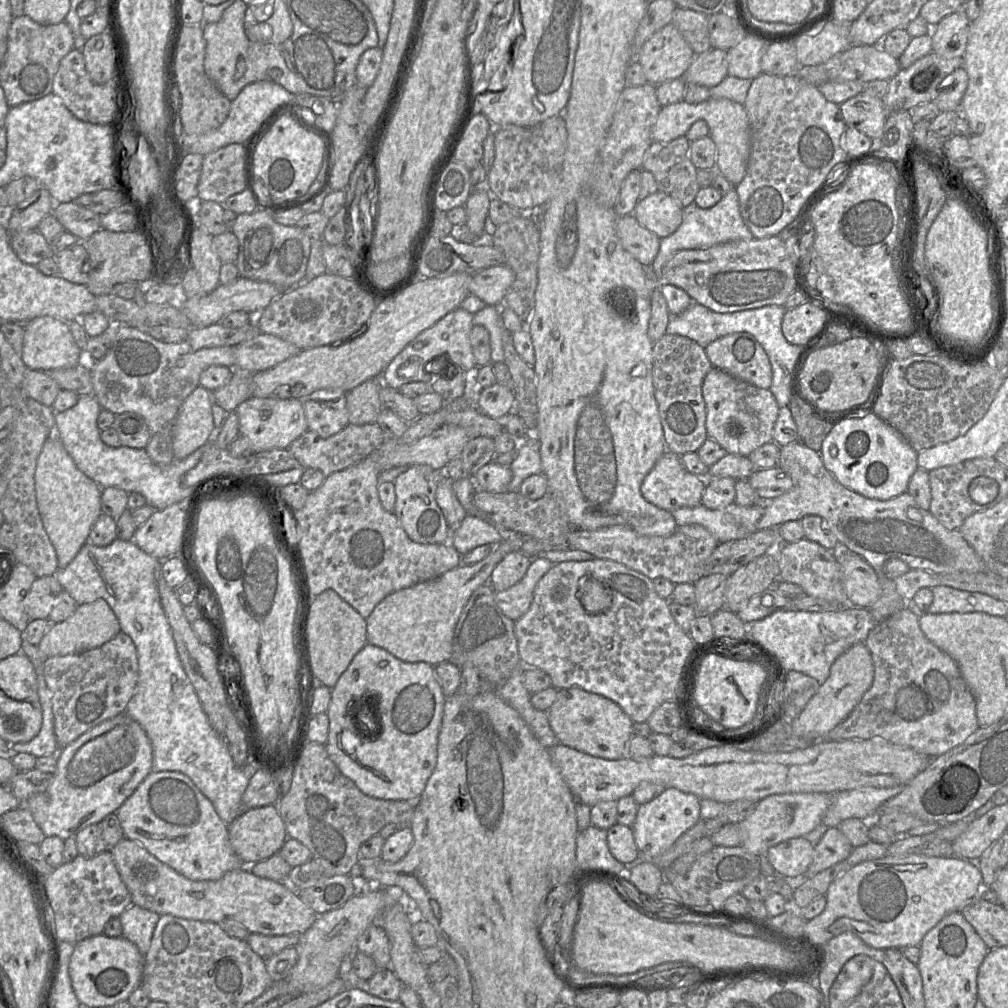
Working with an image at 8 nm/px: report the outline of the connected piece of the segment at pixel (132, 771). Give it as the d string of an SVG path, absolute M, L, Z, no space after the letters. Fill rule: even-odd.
M121 713L88 730L59 750L56 771L47 788L32 795L25 806L45 837L75 837L85 827L100 823L136 790L152 771L151 743L140 724Z

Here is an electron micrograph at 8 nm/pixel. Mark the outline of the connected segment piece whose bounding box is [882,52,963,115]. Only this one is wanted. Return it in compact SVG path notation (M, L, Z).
M930 52L916 60L911 66L900 68L896 75L889 80L888 90L882 98L888 115L892 112L908 111L916 105L933 101L941 90L944 79L962 65L963 57L946 59Z

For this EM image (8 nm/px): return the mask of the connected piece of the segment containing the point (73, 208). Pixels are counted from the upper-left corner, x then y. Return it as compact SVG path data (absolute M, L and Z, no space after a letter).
M74 202L55 203L52 212L65 231L85 241L101 229L100 215Z

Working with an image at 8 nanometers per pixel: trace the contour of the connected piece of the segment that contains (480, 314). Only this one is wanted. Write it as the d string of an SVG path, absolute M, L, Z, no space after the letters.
M486 305L483 309L473 314L473 325L484 326L490 335L491 363L504 362L503 326L501 306Z

